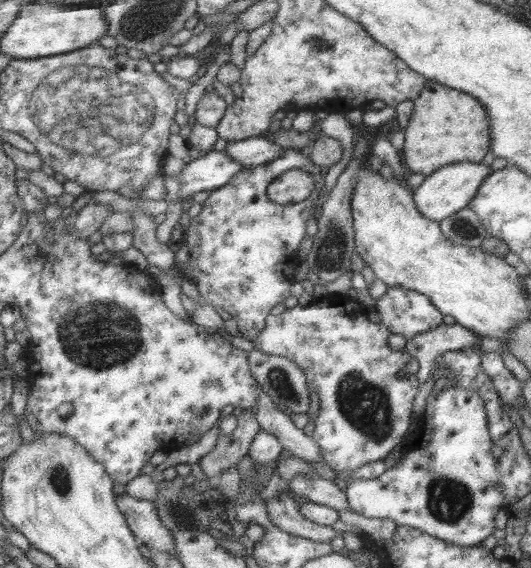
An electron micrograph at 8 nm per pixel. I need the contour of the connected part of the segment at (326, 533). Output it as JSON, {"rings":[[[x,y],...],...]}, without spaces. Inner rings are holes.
{"rings":[[[286,491],[280,496],[265,501],[265,511],[272,526],[293,536],[314,542],[328,544],[334,536],[342,536],[342,532],[334,532],[330,526],[322,526],[305,520],[297,509],[297,502],[288,497]]]}

